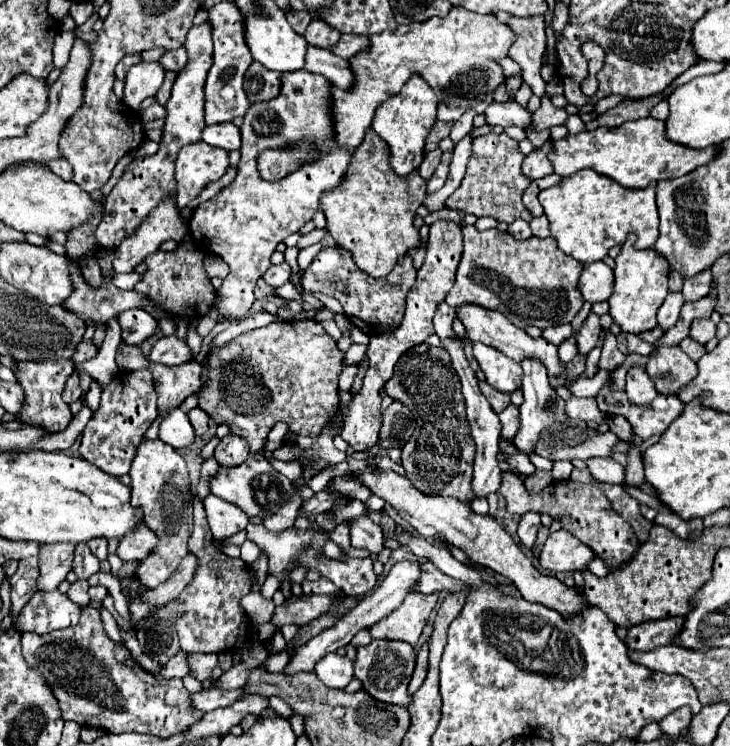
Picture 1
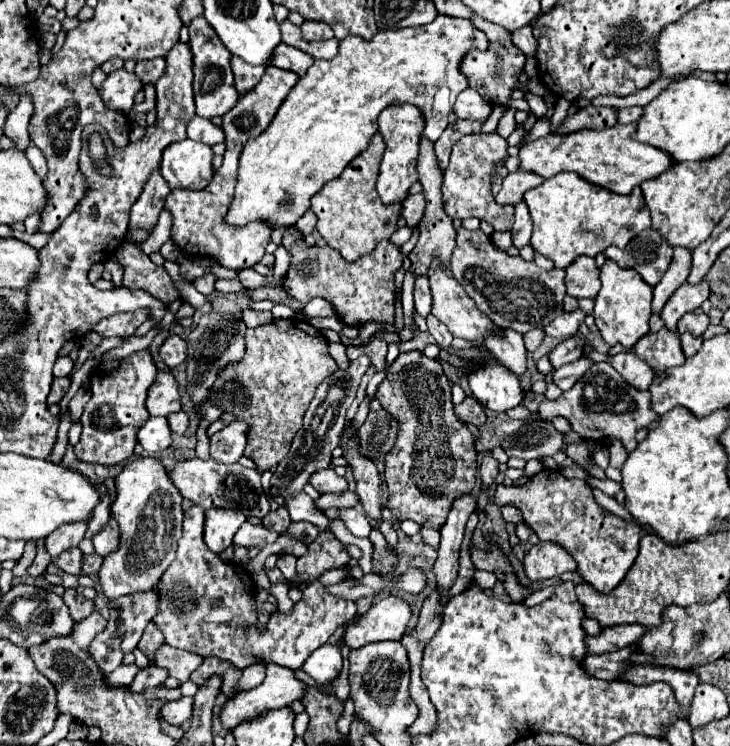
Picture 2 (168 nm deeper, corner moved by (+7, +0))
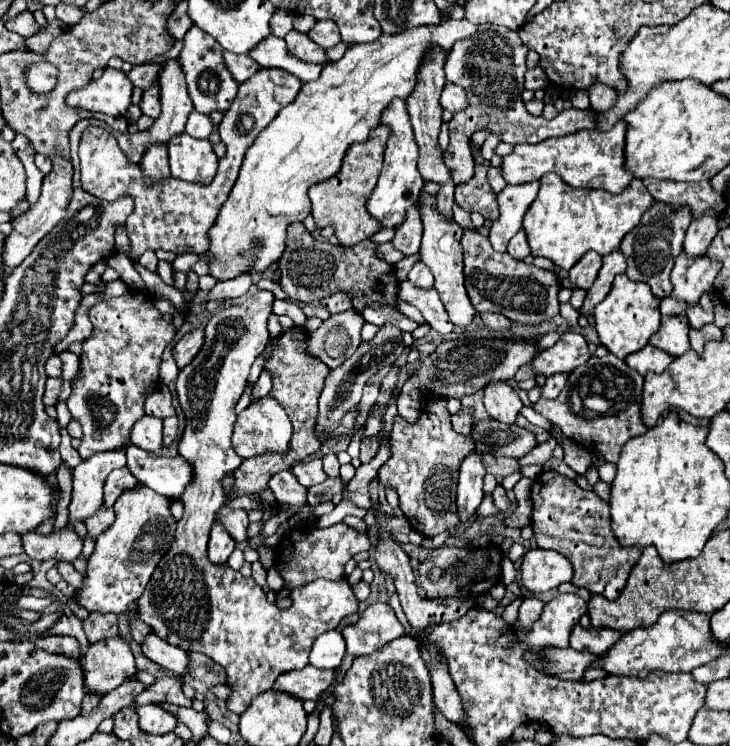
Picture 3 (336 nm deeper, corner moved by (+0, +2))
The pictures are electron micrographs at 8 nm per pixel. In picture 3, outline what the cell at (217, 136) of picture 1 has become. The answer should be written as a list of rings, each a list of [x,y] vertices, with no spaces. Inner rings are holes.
[[[193,111],[187,119],[187,127],[185,127],[185,133],[195,137],[195,139],[209,139],[209,135],[213,133],[215,125],[211,121],[211,117],[203,115],[203,113],[197,113]]]

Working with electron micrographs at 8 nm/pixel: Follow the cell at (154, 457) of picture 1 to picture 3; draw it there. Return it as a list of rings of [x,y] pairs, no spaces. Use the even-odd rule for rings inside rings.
[[[137,483],[135,489],[123,491],[113,505],[115,523],[111,525],[111,531],[101,535],[95,553],[87,561],[85,587],[77,593],[79,605],[87,611],[125,613],[127,607],[139,599],[157,569],[157,563],[171,547],[171,539],[175,539],[177,519],[171,515],[171,503],[171,497],[159,495],[143,483]]]

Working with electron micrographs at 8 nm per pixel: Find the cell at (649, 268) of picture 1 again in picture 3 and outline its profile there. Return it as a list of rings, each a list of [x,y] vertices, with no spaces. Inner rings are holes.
[[[625,273],[617,275],[609,295],[595,307],[595,329],[599,333],[599,341],[619,359],[643,349],[649,341],[649,335],[659,329],[659,321],[659,299],[645,283],[631,281]]]

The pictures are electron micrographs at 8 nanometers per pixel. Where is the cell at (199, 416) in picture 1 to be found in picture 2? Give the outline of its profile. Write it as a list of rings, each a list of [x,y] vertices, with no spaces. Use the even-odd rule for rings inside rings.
[[[182,411],[172,413],[172,415],[168,415],[168,423],[170,423],[172,435],[174,435],[174,437],[180,437],[180,435],[184,435],[184,431],[188,429],[188,415],[182,413]]]

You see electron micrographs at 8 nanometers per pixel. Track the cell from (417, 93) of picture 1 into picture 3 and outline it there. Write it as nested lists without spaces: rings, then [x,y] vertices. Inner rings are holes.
[[[393,99],[385,107],[385,111],[381,115],[381,123],[391,129],[391,135],[389,135],[387,149],[385,149],[385,163],[383,163],[377,187],[373,189],[373,193],[369,197],[367,209],[375,219],[379,219],[383,223],[383,227],[397,227],[403,223],[407,207],[419,199],[419,191],[423,187],[423,177],[417,171],[419,147],[413,139],[413,127],[409,123],[407,105],[403,99]]]

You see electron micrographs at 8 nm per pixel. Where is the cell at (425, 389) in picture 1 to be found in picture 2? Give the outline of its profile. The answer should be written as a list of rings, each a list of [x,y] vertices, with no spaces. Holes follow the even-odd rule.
[[[410,351],[398,355],[398,359],[388,367],[384,383],[376,391],[380,405],[398,419],[398,433],[390,453],[384,457],[384,481],[388,487],[388,509],[396,519],[412,519],[422,527],[440,529],[452,507],[452,501],[460,495],[472,491],[476,483],[478,455],[474,449],[474,437],[468,427],[454,415],[454,405],[450,399],[450,383],[444,375],[442,363],[438,359],[428,359],[420,351]]]

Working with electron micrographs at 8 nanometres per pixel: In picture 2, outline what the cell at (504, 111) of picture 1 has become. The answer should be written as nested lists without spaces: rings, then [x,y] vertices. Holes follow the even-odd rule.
[[[464,89],[456,99],[456,105],[452,111],[454,115],[458,115],[458,119],[472,119],[472,121],[484,123],[490,117],[492,107],[474,89]]]

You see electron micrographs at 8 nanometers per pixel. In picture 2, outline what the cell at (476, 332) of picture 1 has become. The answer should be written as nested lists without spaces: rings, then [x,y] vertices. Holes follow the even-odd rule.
[[[432,259],[430,267],[428,267],[428,281],[430,281],[430,289],[432,289],[432,313],[450,329],[450,333],[454,337],[466,339],[466,341],[474,341],[474,339],[484,339],[490,329],[498,329],[482,311],[476,309],[474,301],[464,293],[462,285],[452,277],[452,271],[448,265],[444,265],[440,259]]]

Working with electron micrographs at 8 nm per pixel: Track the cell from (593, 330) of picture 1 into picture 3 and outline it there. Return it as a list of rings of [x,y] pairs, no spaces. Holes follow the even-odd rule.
[[[567,331],[559,337],[559,341],[553,347],[541,351],[531,365],[535,367],[537,373],[549,377],[553,373],[571,373],[587,359],[589,359],[589,351],[583,335],[575,331]]]

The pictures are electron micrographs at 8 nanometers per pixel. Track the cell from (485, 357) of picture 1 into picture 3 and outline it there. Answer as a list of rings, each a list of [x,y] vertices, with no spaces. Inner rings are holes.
[[[505,381],[489,383],[483,391],[485,391],[487,413],[501,423],[515,423],[517,413],[523,409],[523,403],[517,391]]]

